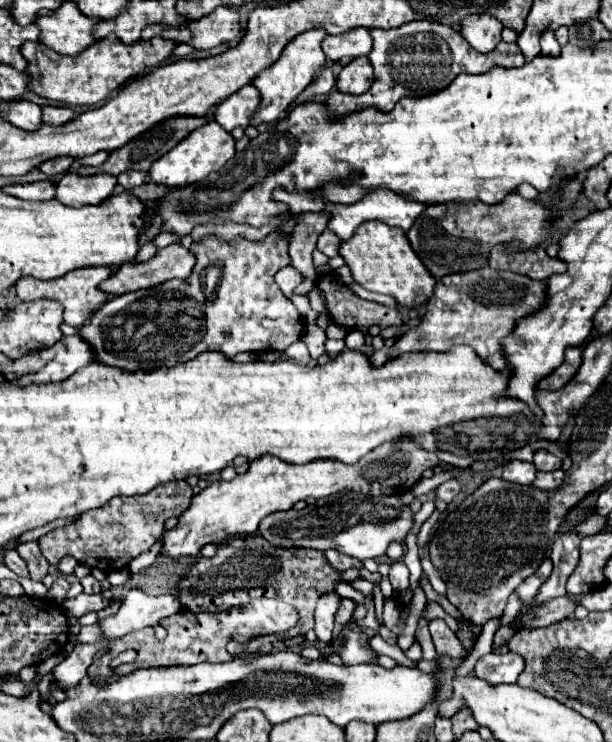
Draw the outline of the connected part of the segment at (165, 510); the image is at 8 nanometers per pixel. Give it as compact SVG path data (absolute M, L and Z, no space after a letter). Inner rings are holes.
M172 481L172 485L158 485L144 497L114 497L108 505L82 513L66 527L54 529L38 539L42 555L50 565L58 565L60 559L72 555L78 563L96 567L102 571L126 569L128 563L146 553L164 533L164 523L170 517L178 517L192 497L192 487L186 481Z

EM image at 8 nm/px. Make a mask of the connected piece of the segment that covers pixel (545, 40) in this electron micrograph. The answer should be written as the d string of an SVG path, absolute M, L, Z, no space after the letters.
M546 31L542 35L540 47L542 47L542 55L556 55L556 53L560 53L560 45L558 45L558 41L556 41L552 31Z

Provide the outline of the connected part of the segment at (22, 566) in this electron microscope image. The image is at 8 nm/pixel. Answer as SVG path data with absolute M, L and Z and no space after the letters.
M16 549L9 550L4 557L4 564L21 578L29 579L29 572L25 561L19 556Z

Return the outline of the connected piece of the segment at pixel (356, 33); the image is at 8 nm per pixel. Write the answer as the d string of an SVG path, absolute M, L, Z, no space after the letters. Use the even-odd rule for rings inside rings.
M366 27L352 29L340 35L328 35L324 39L324 53L330 61L338 61L342 57L368 55L370 49L372 49L372 35Z

